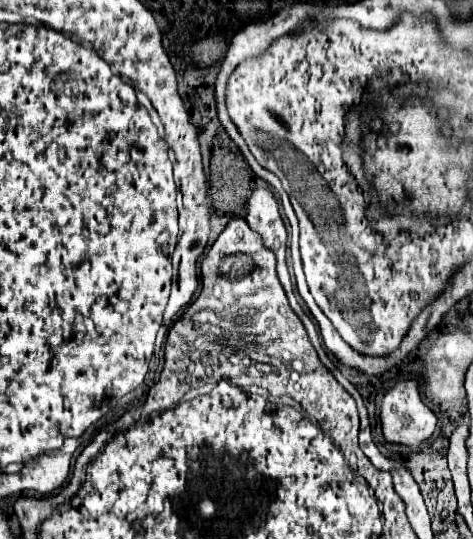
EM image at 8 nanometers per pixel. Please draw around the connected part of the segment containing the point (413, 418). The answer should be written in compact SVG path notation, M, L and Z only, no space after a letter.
M405 380L405 382L393 384L387 390L387 394L383 396L379 416L381 416L381 426L383 426L385 440L395 442L395 444L405 444L409 448L417 448L421 442L425 442L435 432L435 426L437 426L435 414L421 400L417 380Z

